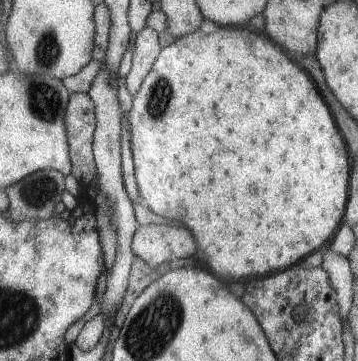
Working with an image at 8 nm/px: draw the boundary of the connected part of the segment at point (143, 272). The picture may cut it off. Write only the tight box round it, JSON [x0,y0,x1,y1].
[113,257,168,328]

